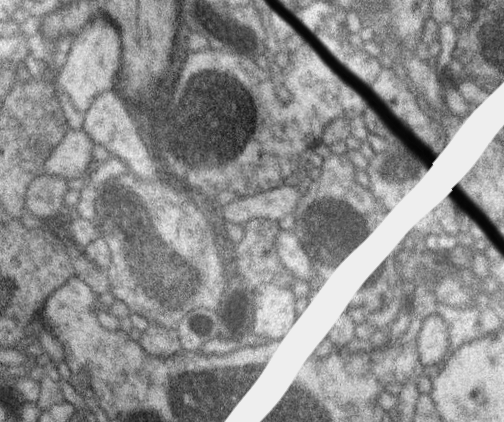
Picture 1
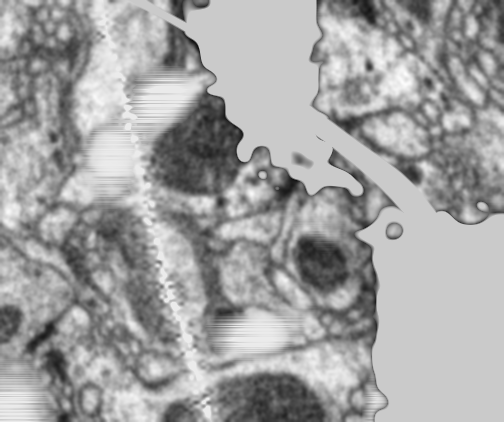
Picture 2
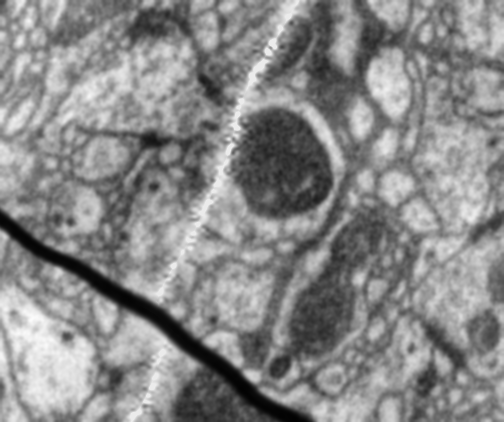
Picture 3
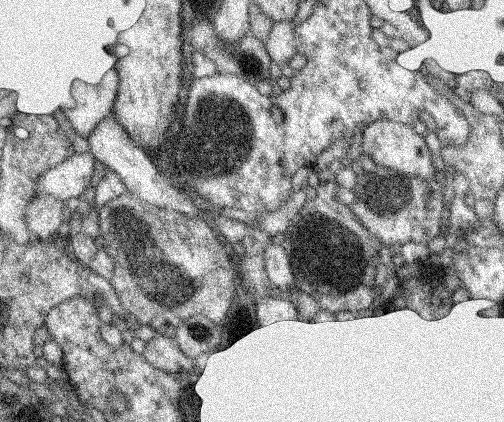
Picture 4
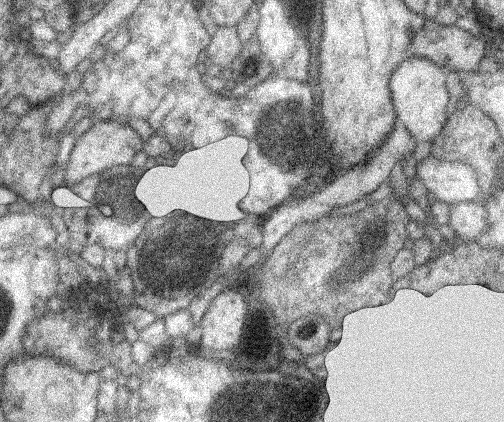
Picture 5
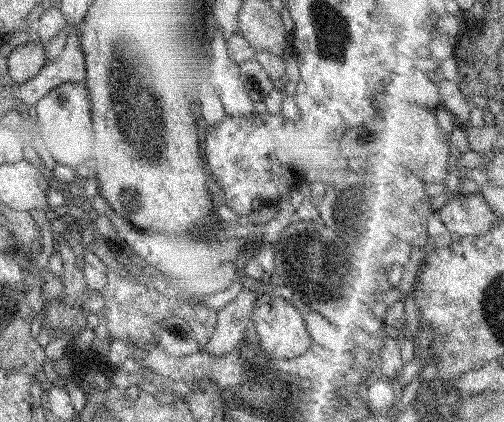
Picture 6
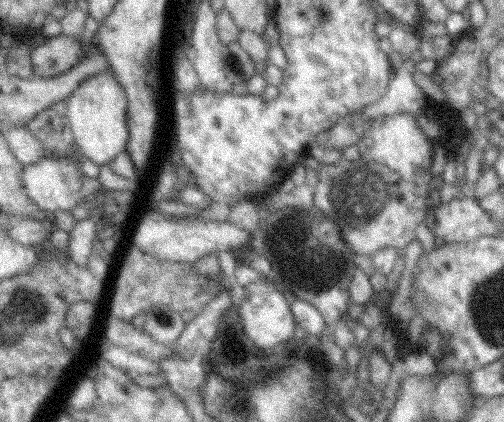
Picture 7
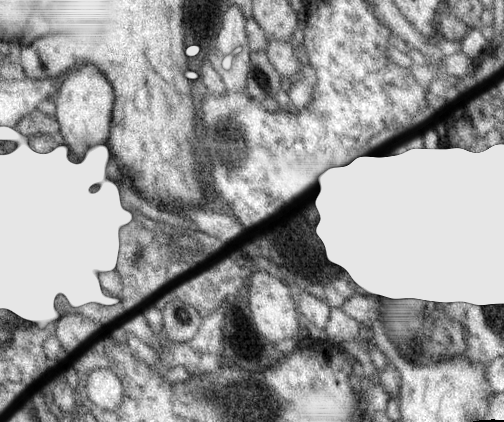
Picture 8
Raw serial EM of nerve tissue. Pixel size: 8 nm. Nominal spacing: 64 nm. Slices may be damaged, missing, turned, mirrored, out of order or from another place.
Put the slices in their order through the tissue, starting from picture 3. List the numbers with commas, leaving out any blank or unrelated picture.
3, 2, 1, 4, 5, 8, 7, 6

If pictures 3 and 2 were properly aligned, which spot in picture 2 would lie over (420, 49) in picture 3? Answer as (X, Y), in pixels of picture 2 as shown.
(74, 48)

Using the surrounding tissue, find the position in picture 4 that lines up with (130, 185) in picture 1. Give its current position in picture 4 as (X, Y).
(137, 202)

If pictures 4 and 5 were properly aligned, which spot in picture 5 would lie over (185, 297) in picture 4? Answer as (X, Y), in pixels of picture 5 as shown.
(318, 297)

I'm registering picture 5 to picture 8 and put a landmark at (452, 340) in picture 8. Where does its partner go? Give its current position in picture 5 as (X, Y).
(46, 348)

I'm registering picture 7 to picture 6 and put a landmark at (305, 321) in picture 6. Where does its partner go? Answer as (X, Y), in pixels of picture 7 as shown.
(294, 308)

